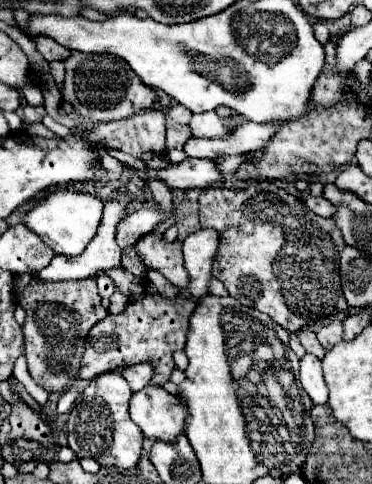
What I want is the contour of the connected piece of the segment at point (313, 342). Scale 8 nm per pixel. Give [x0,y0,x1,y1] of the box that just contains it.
[297,328,325,360]

